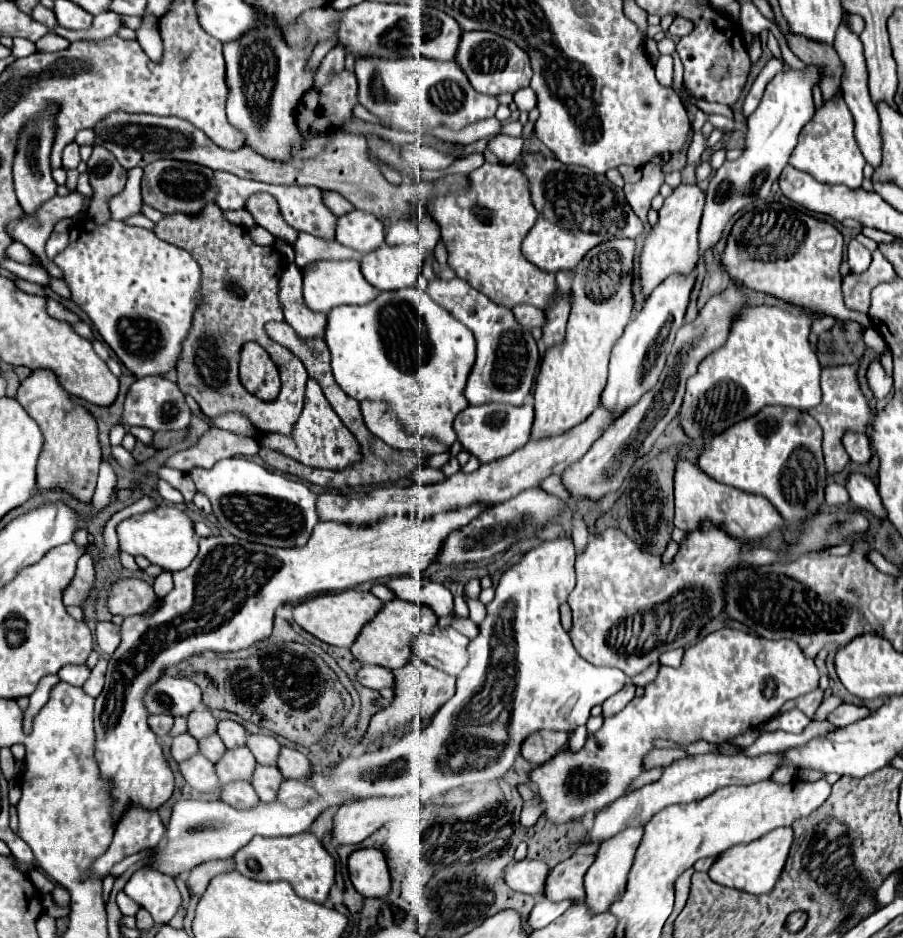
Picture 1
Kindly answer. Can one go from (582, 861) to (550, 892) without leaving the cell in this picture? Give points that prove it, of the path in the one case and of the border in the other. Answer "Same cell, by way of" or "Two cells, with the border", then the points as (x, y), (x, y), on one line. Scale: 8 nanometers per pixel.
Same cell, by way of (567, 875)

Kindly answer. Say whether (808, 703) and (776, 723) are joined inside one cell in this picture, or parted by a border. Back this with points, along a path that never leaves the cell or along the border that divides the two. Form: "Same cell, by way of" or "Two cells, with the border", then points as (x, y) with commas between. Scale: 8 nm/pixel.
Two cells, with the border (780, 713), (790, 712), (791, 710), (797, 709), (801, 710), (801, 712), (804, 712), (810, 719), (812, 719)

